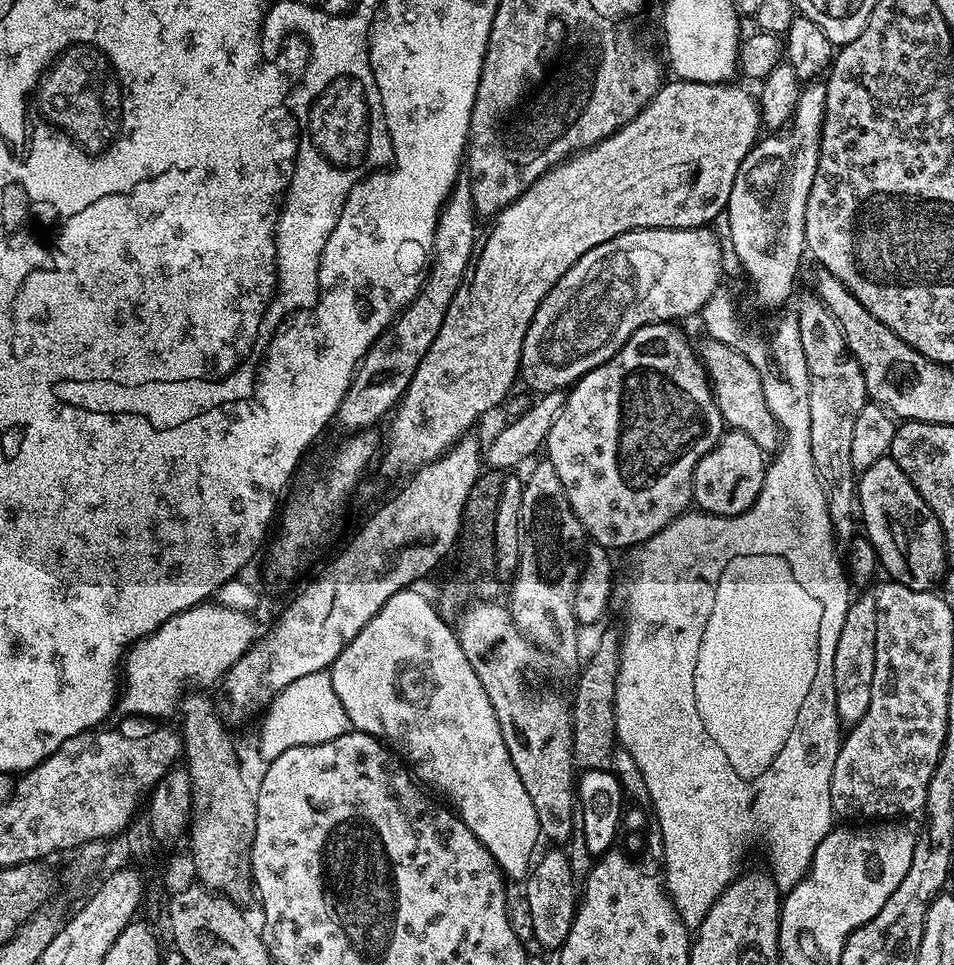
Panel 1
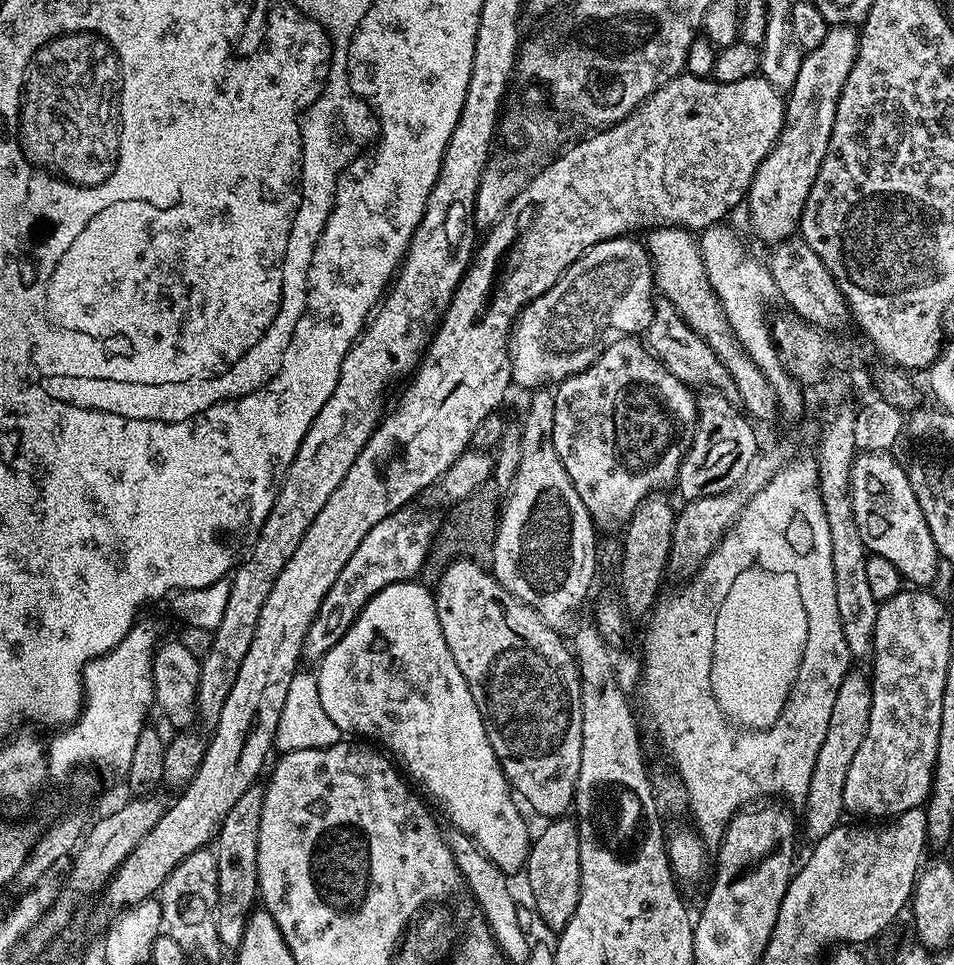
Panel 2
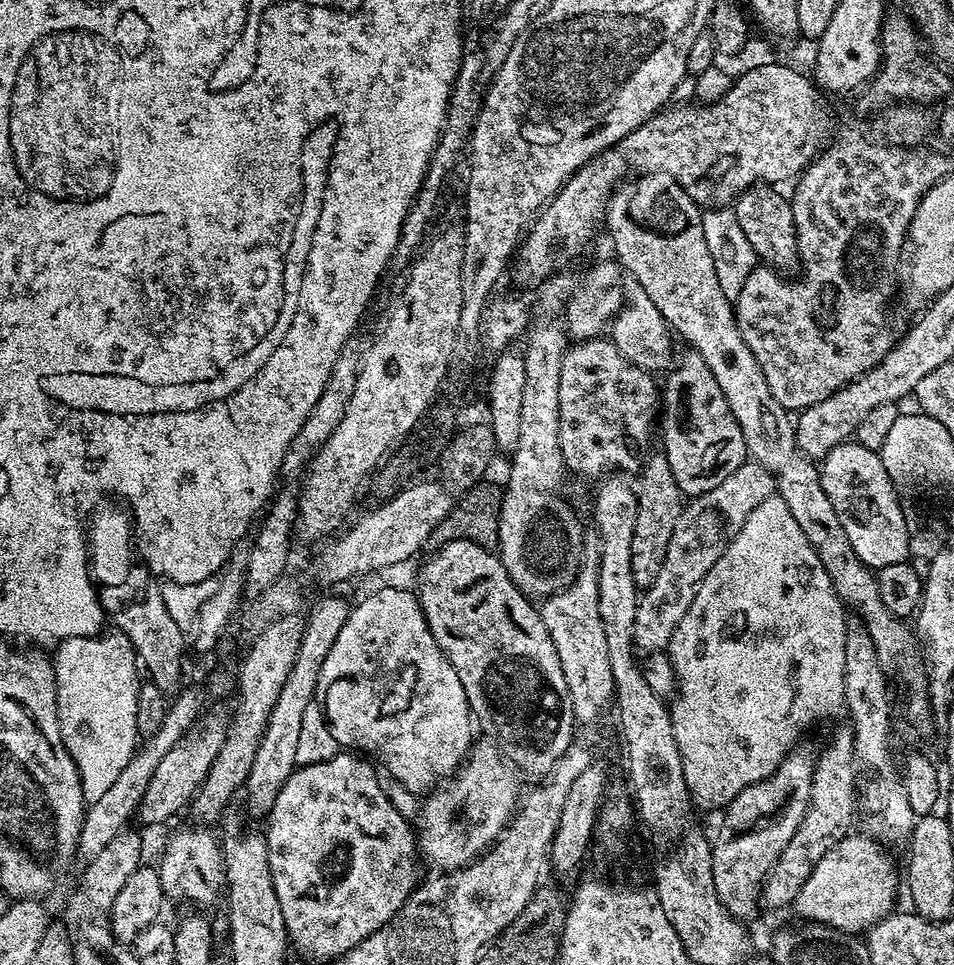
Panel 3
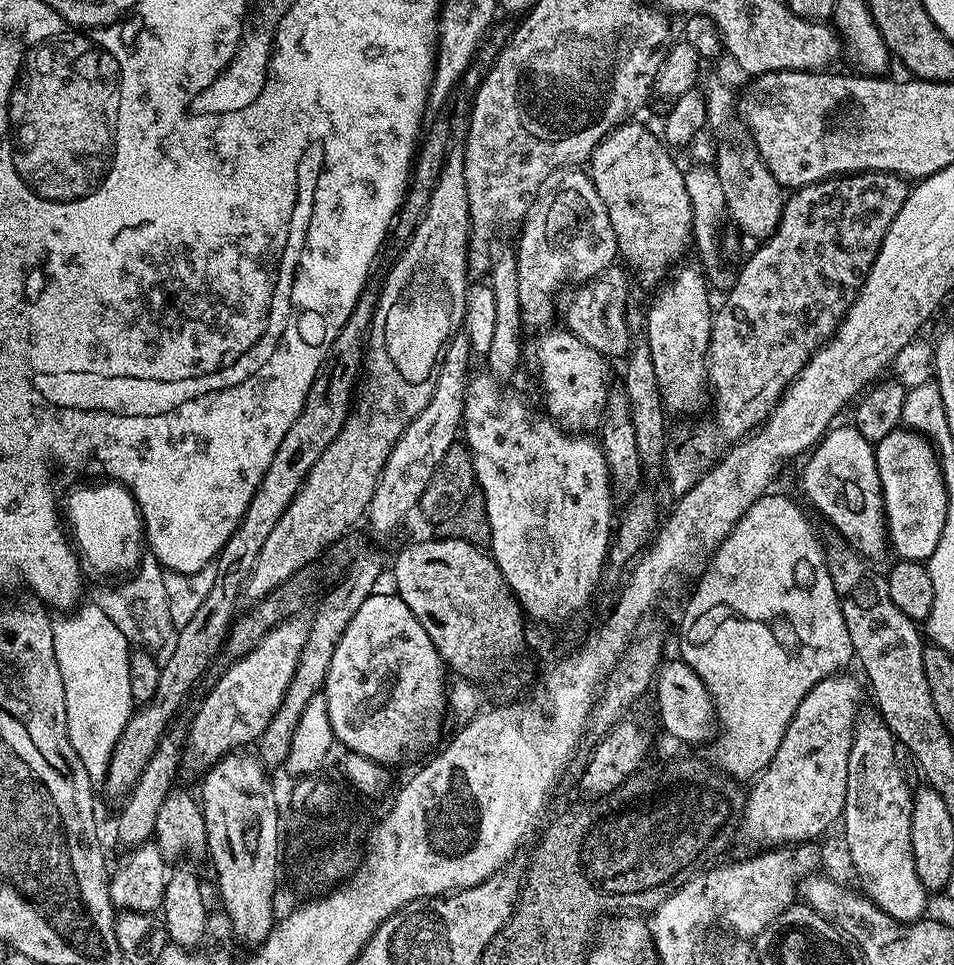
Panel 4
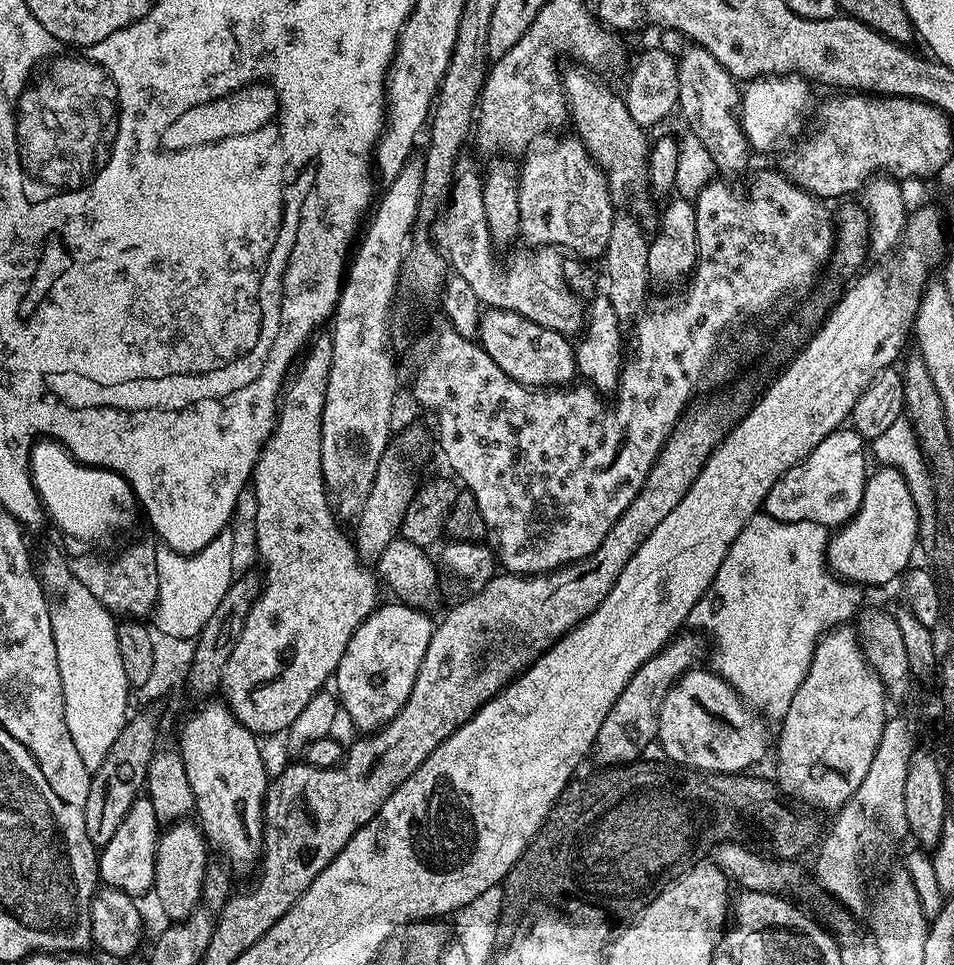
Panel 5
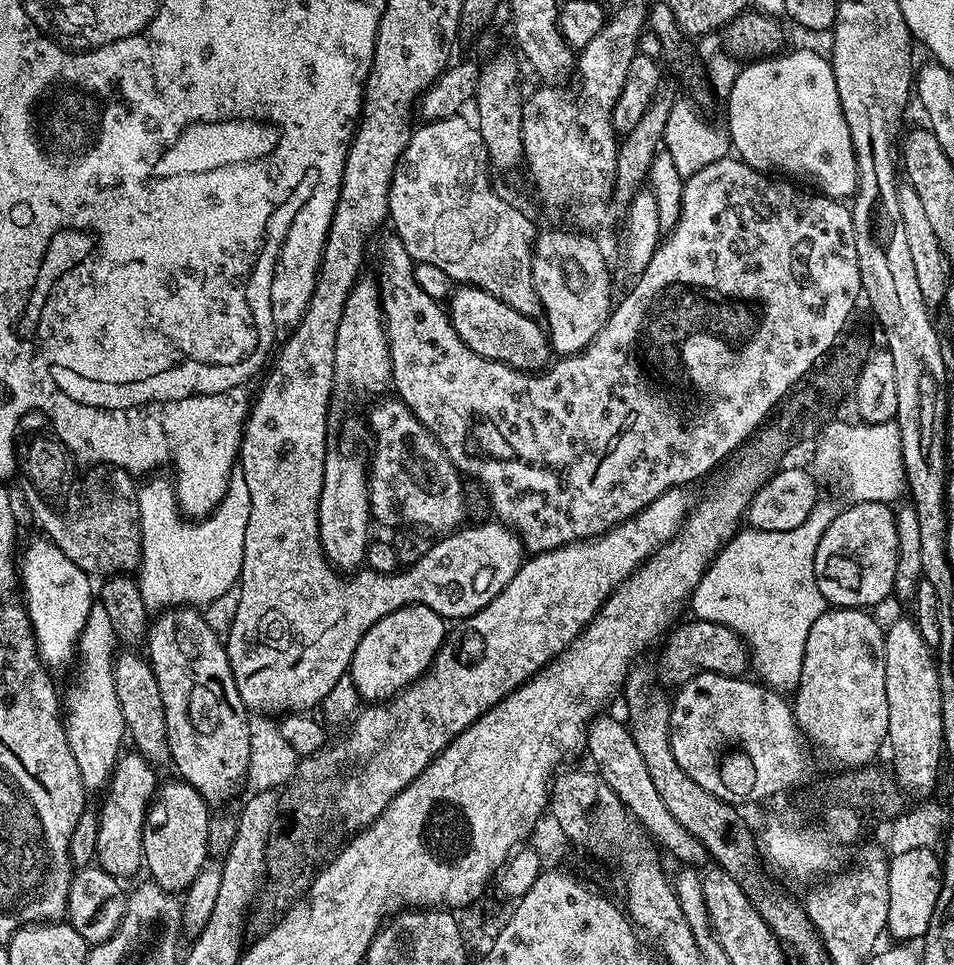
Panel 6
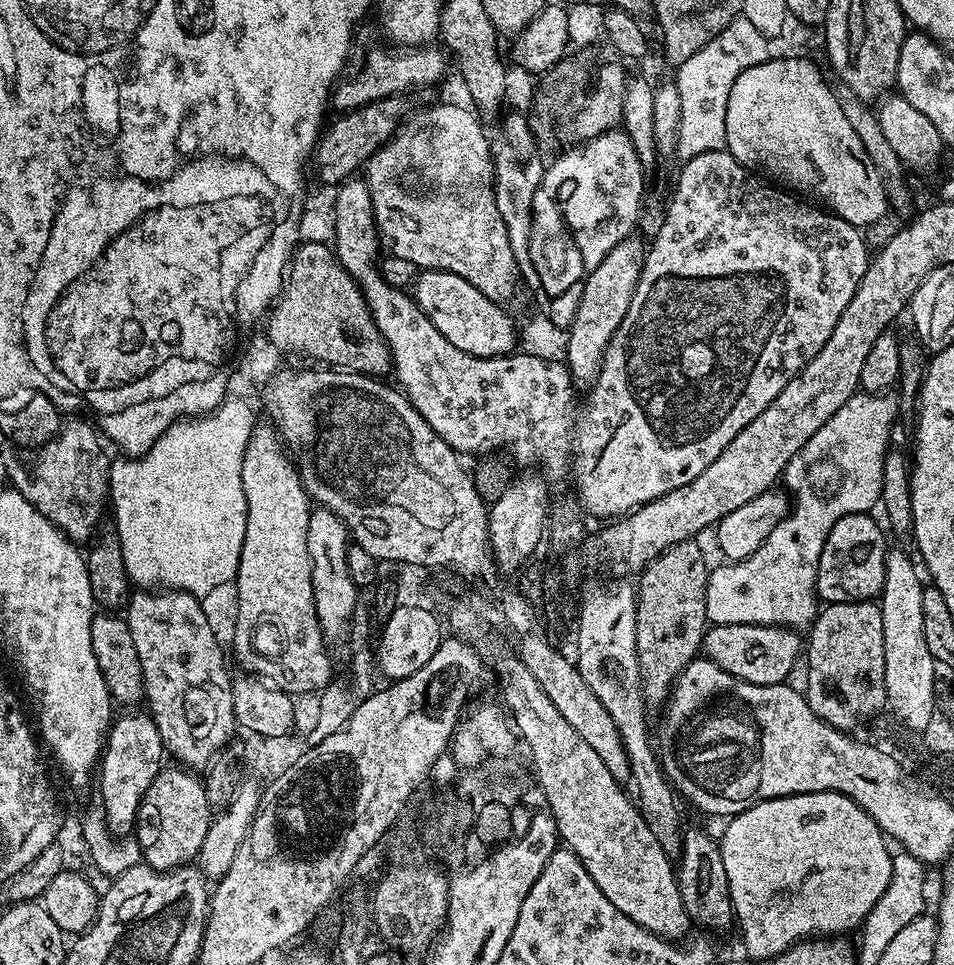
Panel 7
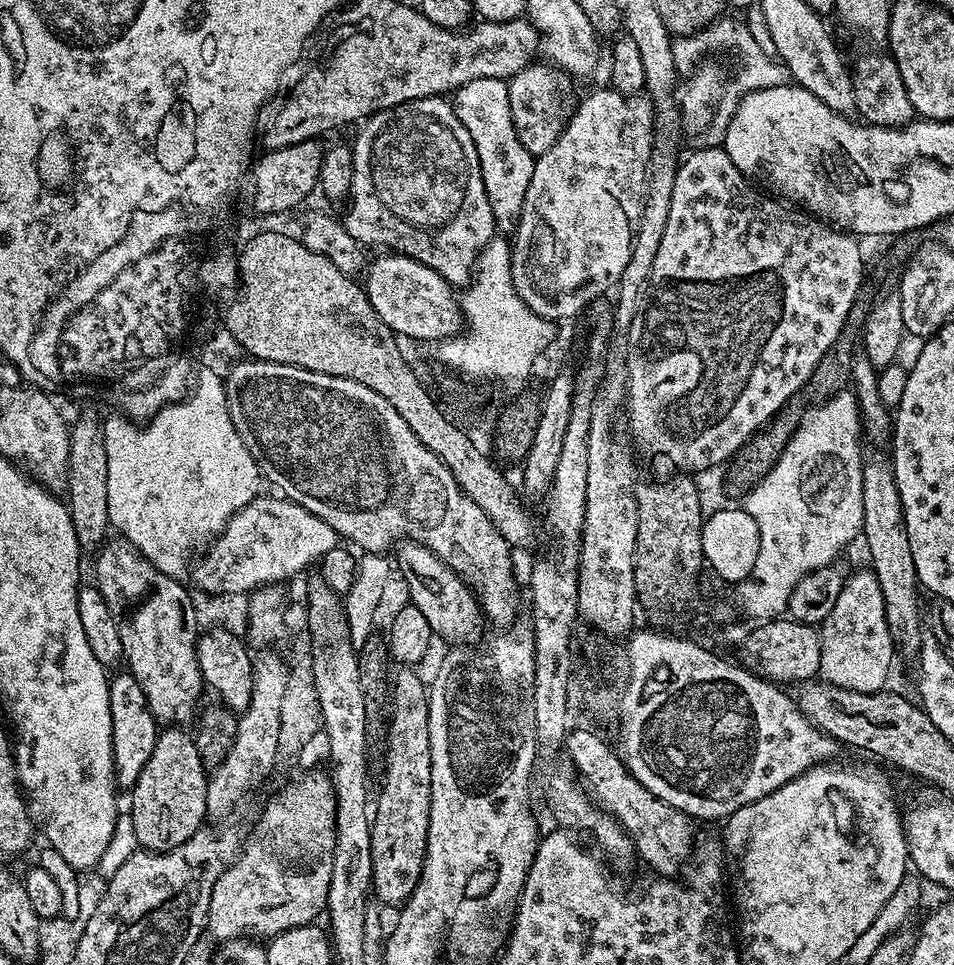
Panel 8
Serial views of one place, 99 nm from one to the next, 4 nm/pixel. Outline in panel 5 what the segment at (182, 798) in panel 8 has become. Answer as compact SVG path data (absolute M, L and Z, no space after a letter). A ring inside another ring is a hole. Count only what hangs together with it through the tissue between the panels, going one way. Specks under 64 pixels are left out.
M190 820L176 821L157 837L155 882L152 892L169 921L182 921L199 907L202 899L204 870L210 857L209 850L199 825Z

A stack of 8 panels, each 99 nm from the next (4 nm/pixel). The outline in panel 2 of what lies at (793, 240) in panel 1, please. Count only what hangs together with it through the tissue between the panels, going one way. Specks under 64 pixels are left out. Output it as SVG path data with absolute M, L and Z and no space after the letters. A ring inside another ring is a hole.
M832 26L829 27L826 38L822 38L822 42L817 48L807 49L803 53L798 78L794 80L792 88L786 92L784 125L778 134L776 145L768 151L748 187L746 197L748 220L752 223L752 232L758 239L779 242L789 239L797 231L804 203L814 186L814 178L826 158L830 134L834 130L834 114L838 106L838 98L842 94L842 86L854 66L856 47L859 41L860 38L855 27Z

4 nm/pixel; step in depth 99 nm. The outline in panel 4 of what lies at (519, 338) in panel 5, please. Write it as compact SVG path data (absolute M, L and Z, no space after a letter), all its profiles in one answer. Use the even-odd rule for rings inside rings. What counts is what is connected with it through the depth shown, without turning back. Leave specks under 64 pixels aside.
M541 331L536 340L536 372L540 375L547 415L565 430L592 430L588 428L601 423L608 402L609 361L572 332L552 331Z

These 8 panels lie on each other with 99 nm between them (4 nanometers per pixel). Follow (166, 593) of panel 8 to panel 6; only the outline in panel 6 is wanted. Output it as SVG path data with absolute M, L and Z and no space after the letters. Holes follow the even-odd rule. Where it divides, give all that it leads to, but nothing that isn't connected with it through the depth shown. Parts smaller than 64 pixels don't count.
M187 606L182 608L170 608L159 613L159 615L149 623L146 639L146 649L147 648L146 659L148 663L152 665L154 678L158 678L158 690L162 694L162 706L164 707L166 730L168 731L170 760L173 765L176 763L176 768L180 771L180 774L178 774L179 779L190 785L190 787L193 787L209 806L227 805L229 803L227 800L230 799L240 787L245 787L248 779L248 767L250 766L250 726L248 722L250 713L238 694L238 686L234 682L234 674L230 670L228 650L221 633L215 632L207 625L207 622L204 620L203 611Z

